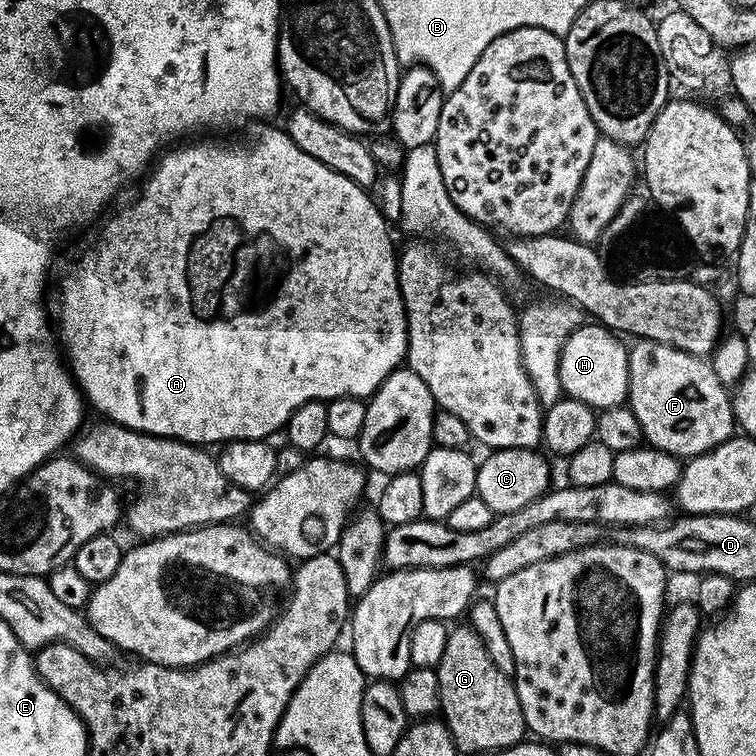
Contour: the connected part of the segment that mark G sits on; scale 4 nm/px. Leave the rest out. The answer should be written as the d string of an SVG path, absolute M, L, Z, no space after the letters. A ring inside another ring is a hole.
M470 626L453 627L446 638L446 650L442 653L442 662L436 665L438 686L440 687L440 712L444 725L450 730L456 743L457 753L488 752L495 754L499 748L513 748L525 739L526 729L522 718L522 706L518 702L516 685L509 673L498 670L478 634Z

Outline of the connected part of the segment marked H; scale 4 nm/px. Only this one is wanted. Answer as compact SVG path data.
M585 322L565 340L558 362L560 390L565 397L588 404L593 410L621 407L628 399L628 348L619 335L599 322Z

